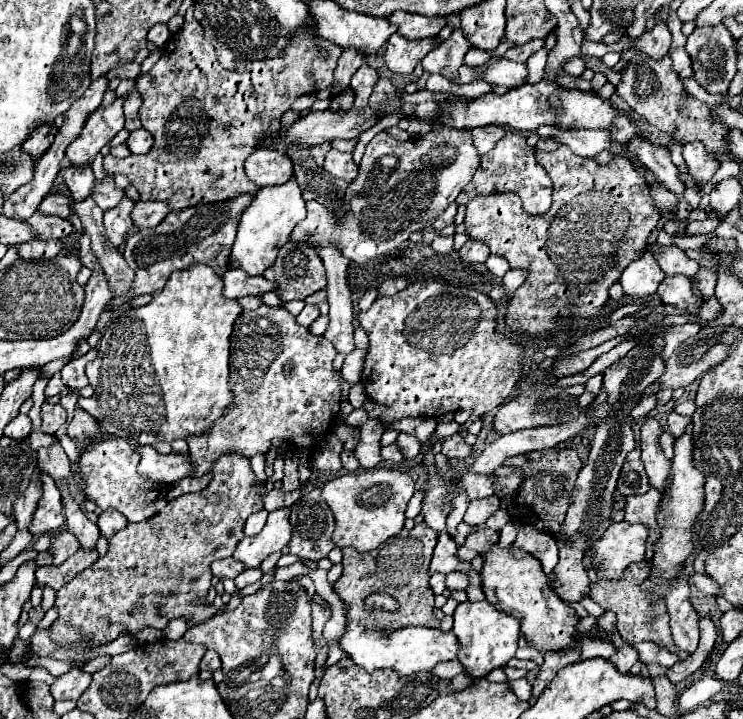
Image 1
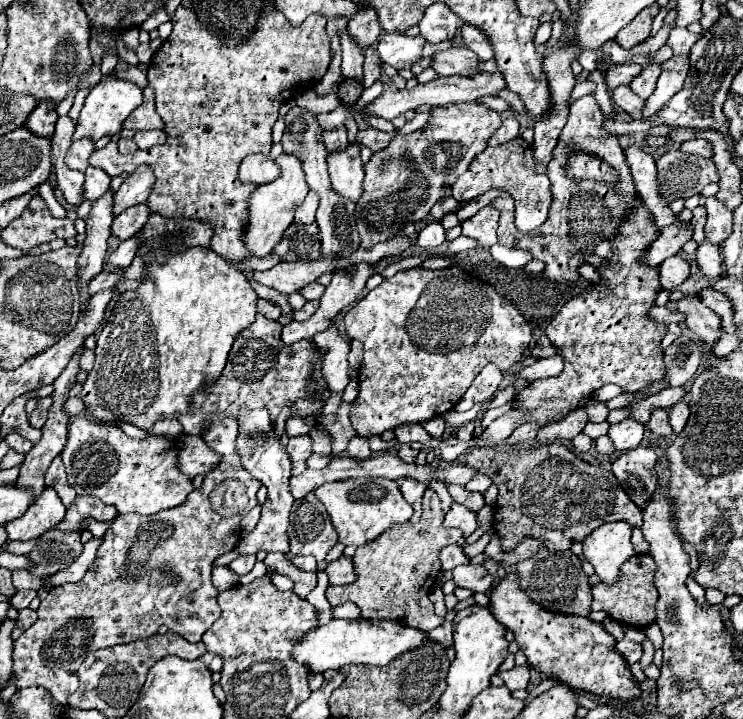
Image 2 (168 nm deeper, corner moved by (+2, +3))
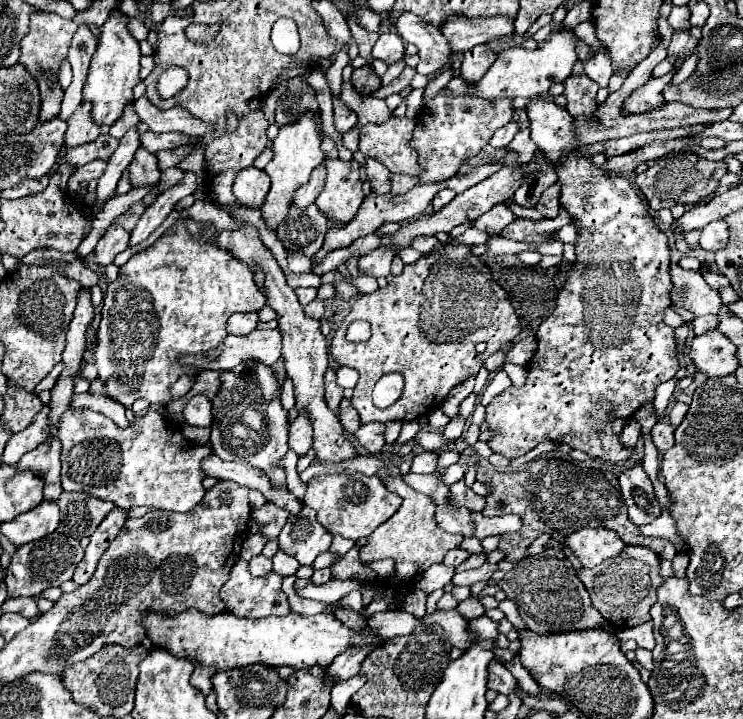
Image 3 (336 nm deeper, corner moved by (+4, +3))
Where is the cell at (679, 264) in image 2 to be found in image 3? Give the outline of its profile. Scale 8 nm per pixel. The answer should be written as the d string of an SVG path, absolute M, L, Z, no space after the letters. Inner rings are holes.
M676 262L670 264L672 272L672 292L670 298L674 306L682 306L690 310L694 316L704 316L704 314L718 314L722 300L718 296L718 290L710 288L700 272L684 270Z

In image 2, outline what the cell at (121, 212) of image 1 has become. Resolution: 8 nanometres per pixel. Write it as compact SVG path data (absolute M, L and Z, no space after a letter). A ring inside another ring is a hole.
M142 164L132 174L126 176L120 190L114 194L114 216L124 212L134 204L142 204L148 200L148 194L154 186L154 172L148 164Z

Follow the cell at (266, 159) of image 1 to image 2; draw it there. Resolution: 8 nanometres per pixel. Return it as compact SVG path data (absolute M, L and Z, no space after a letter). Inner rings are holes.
M266 154L266 156L246 156L240 164L238 178L244 184L262 186L272 182L278 174L280 174L280 168L276 168L276 162Z

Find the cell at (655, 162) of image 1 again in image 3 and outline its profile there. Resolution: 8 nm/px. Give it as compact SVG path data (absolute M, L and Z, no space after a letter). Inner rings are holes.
M674 32L672 42L668 46L668 56L676 56L676 60L672 62L672 72L678 72L684 64L684 60L692 54L696 46L696 40L688 34L688 32Z

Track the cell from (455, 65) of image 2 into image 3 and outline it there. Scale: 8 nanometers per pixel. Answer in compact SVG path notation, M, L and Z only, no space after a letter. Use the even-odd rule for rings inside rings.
M406 12L396 20L396 30L404 42L418 46L418 74L434 74L448 66L452 48L438 26L430 26L416 14L410 16L410 12Z

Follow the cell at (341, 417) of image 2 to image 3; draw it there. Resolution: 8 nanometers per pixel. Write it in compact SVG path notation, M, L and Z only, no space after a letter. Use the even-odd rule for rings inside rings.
M342 400L340 404L340 410L338 410L338 418L340 418L340 424L344 426L344 430L348 434L354 434L358 428L360 428L360 418L358 418L358 412L352 408L350 400Z

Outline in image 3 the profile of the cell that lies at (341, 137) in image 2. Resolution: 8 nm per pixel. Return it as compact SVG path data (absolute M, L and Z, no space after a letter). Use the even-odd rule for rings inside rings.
M332 98L332 102L334 102L334 128L340 134L344 134L346 130L350 130L356 124L356 114L350 112L342 100Z

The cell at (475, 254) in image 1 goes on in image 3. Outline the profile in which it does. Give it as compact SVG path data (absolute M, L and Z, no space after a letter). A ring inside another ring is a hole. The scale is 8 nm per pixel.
M496 204L494 208L490 208L490 212L478 216L478 220L472 220L472 226L488 232L490 236L498 236L500 230L508 226L512 220L514 220L514 214L504 204Z

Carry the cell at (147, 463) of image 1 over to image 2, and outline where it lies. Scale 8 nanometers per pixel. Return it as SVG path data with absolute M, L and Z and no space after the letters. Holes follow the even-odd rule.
M186 436L180 448L180 470L186 476L208 474L210 470L220 464L220 456L200 438L200 436Z

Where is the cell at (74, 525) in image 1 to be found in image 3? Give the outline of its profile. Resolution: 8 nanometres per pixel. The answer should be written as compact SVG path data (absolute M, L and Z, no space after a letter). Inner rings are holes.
M46 440L32 452L24 454L16 464L18 470L32 470L44 480L44 498L58 500L62 494L60 486L60 440Z

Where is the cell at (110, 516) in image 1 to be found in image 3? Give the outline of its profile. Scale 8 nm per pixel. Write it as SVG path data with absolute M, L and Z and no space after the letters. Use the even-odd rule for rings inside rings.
M62 492L56 500L60 506L60 526L58 532L66 536L92 536L98 524L112 512L114 504L82 494L82 492Z

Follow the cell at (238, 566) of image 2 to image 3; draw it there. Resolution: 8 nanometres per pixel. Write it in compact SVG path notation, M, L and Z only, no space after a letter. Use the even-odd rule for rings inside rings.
M262 554L254 556L254 560L248 562L248 570L254 576L264 576L264 574L268 574L272 570L272 560L266 558L266 556L262 556Z

